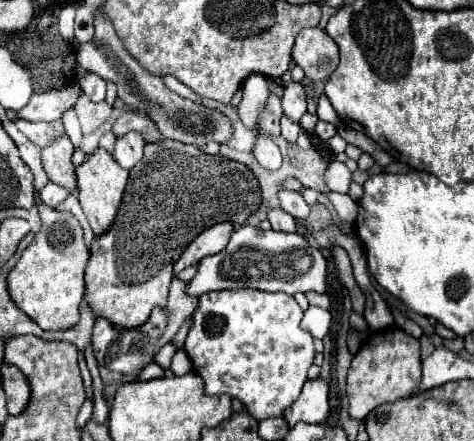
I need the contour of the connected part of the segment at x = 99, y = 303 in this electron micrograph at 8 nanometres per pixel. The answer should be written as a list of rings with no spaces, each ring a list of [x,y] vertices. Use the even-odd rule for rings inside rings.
[[[177,141],[145,145],[143,159],[129,171],[123,201],[111,227],[93,239],[91,259],[85,269],[85,299],[91,303],[97,317],[109,317],[117,327],[137,327],[147,321],[153,307],[167,305],[169,283],[173,279],[173,265],[183,249],[207,227],[229,221],[243,225],[261,207],[261,189],[253,171],[237,161],[221,155],[207,155],[195,145]]]

